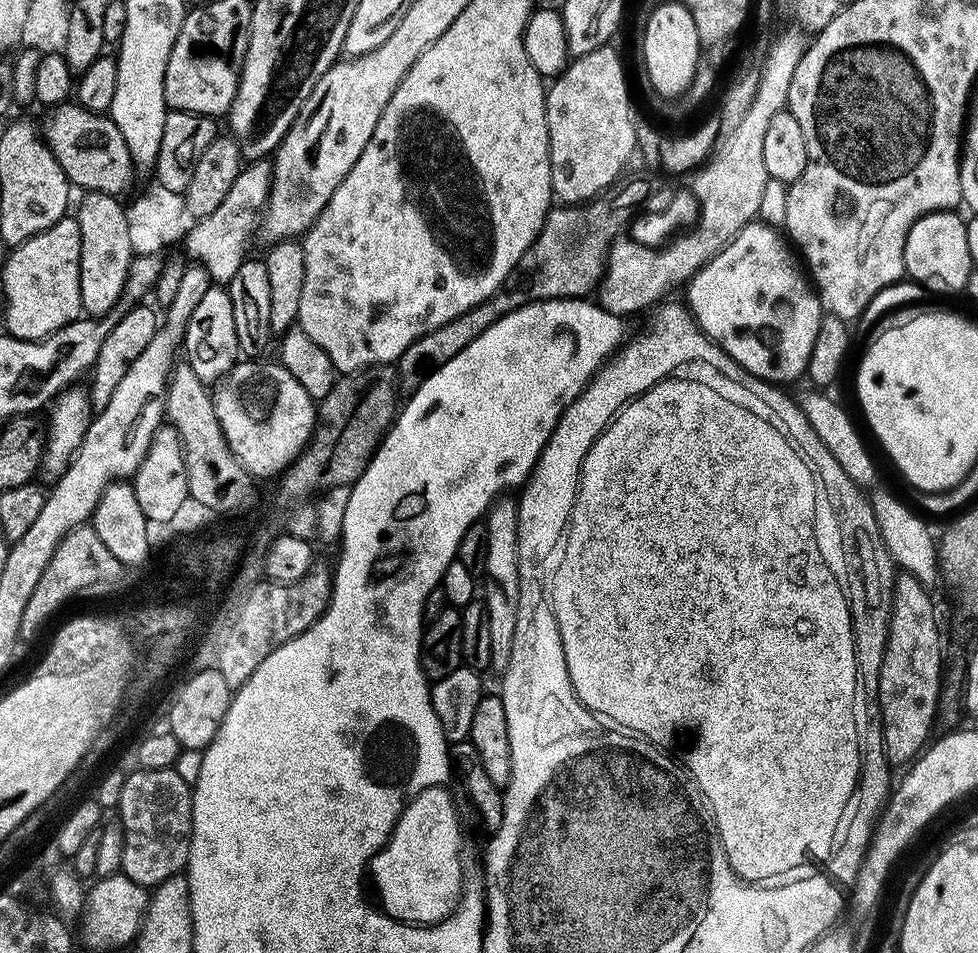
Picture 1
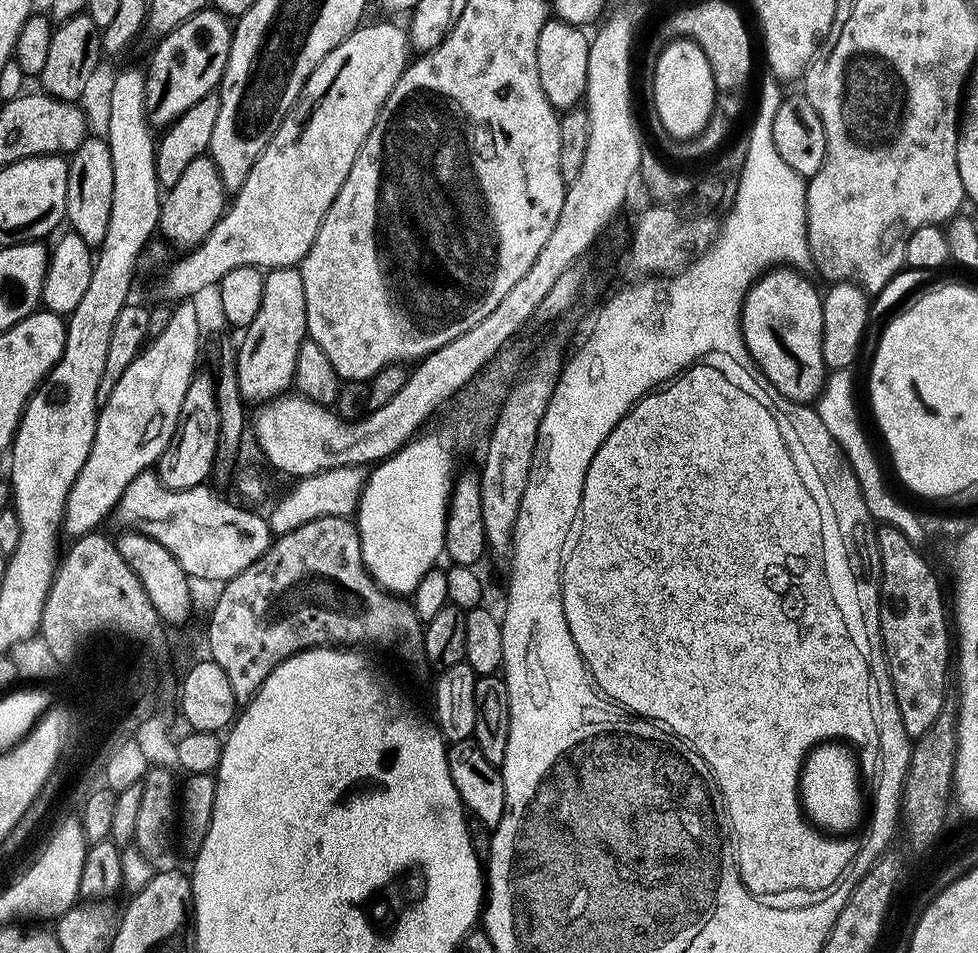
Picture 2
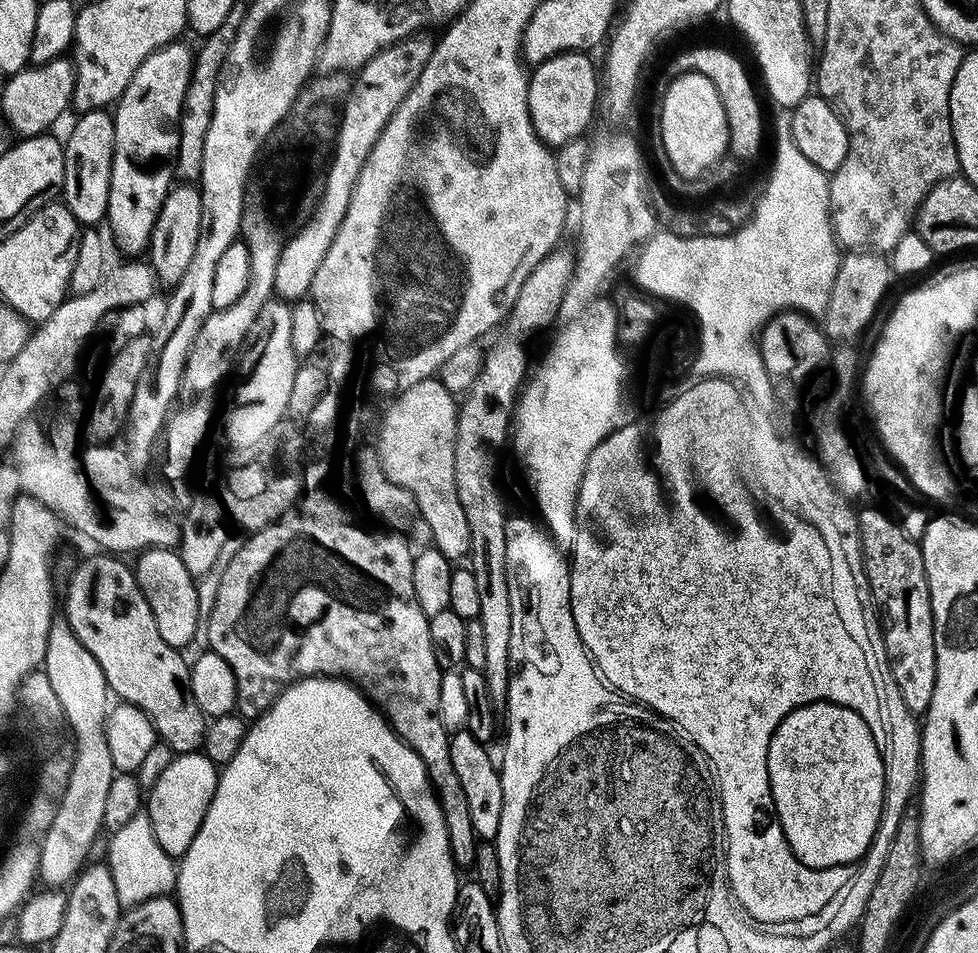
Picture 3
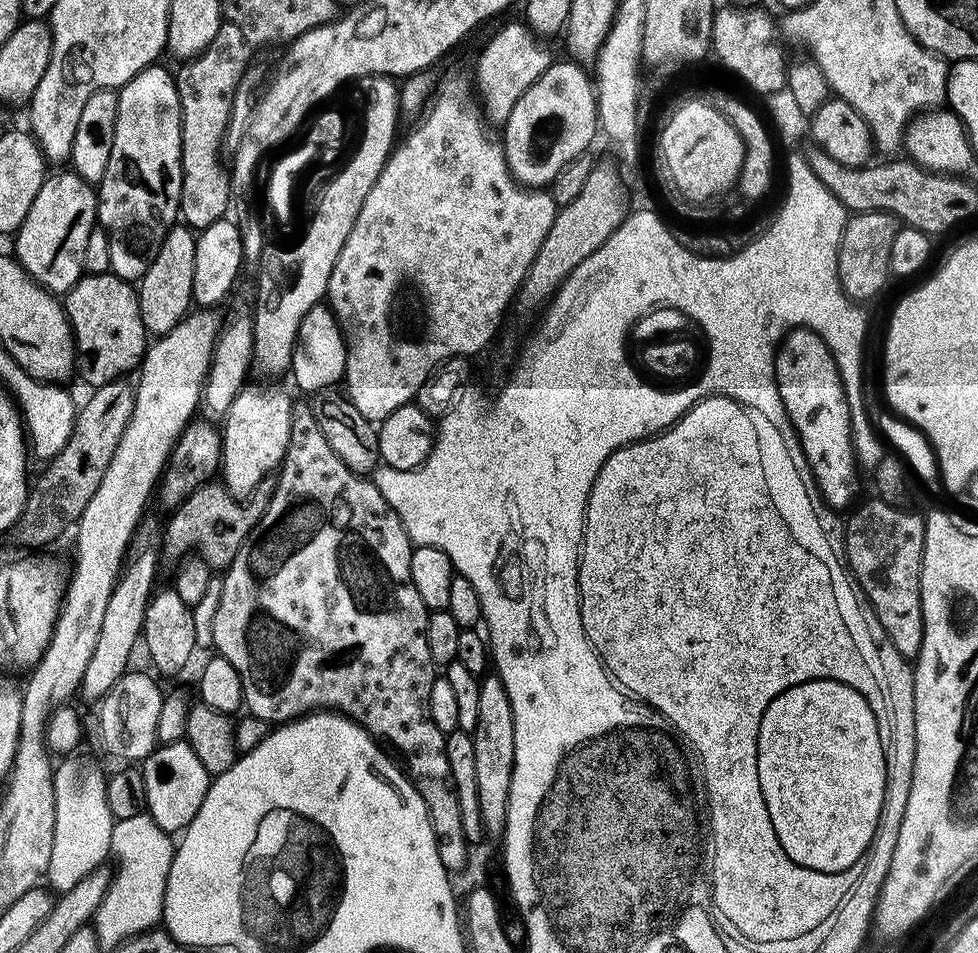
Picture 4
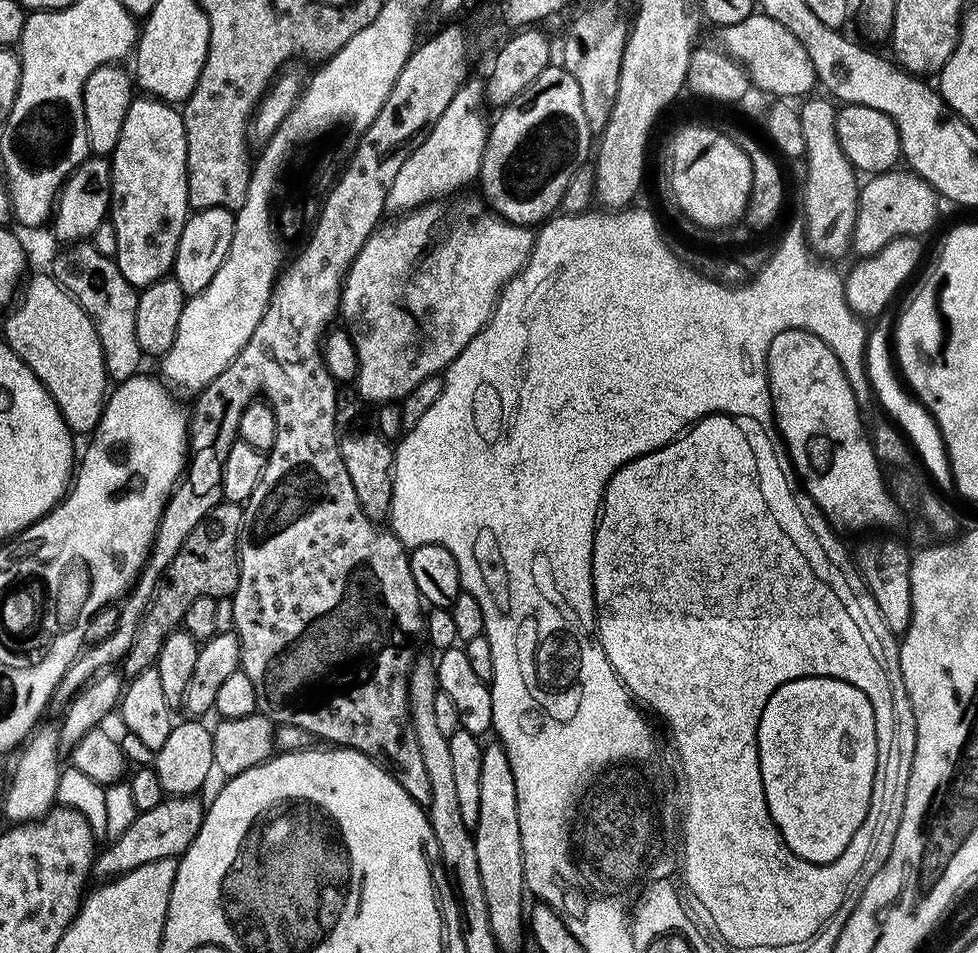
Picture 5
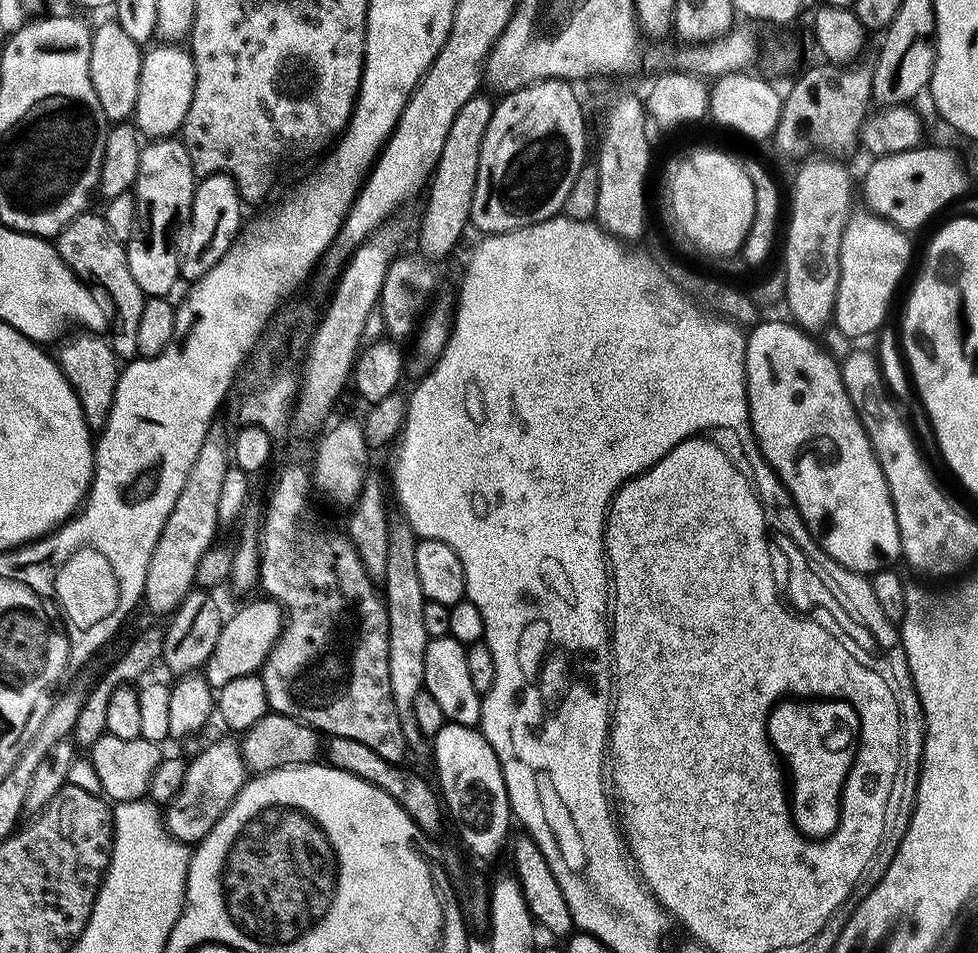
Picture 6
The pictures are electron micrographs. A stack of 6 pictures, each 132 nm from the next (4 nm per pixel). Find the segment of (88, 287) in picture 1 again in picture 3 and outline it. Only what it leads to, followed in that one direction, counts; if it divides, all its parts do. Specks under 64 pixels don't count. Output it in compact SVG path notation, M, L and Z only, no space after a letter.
M91 108L76 117L70 140L64 144L62 203L82 226L96 226L108 215L110 174L114 158L114 116L103 108Z

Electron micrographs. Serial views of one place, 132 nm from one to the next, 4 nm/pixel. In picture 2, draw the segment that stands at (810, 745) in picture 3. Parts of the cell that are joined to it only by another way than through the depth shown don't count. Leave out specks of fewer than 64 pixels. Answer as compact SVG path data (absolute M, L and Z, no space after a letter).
M829 742L820 744L808 753L808 757L804 762L804 768L800 773L800 804L806 817L821 831L842 836L861 825L864 809L862 810L862 792L859 789L860 784L859 763L853 751L843 743Z

